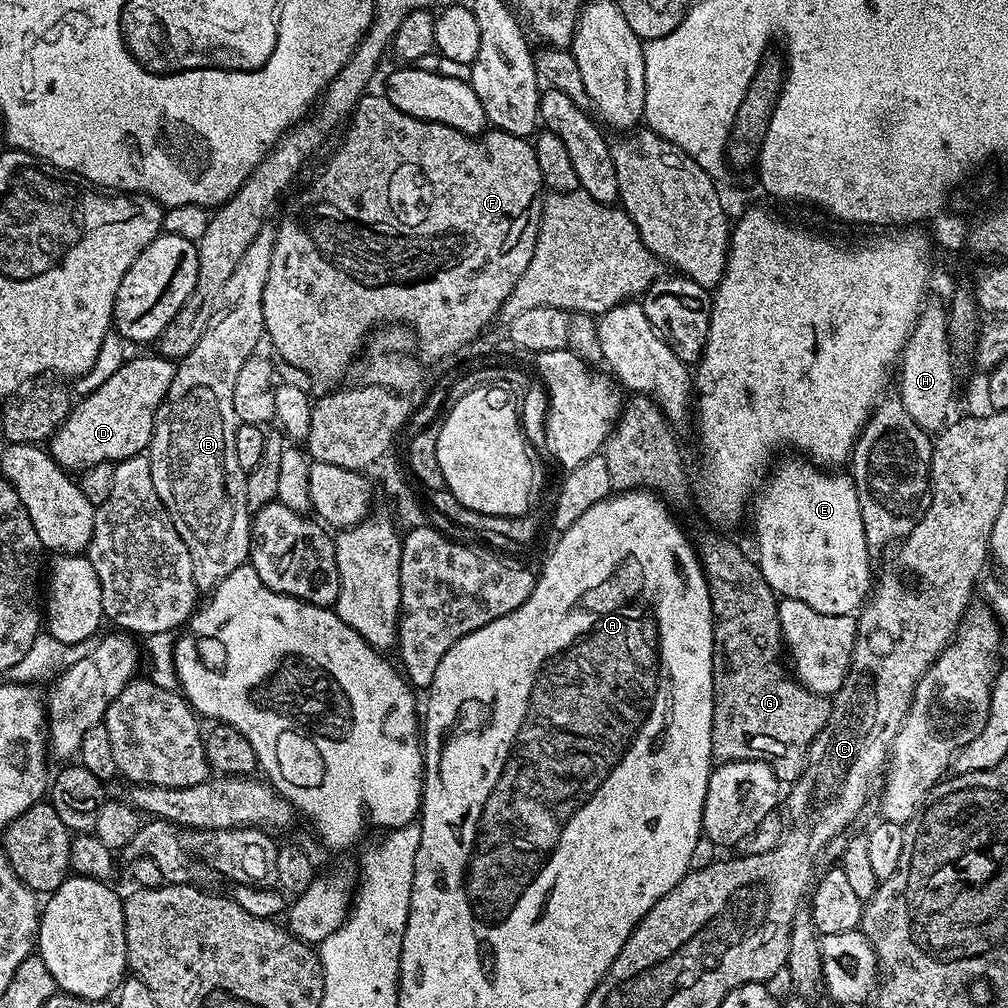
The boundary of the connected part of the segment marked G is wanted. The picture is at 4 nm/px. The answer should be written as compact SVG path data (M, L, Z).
M704 536L698 543L698 555L700 564L704 568L704 577L710 590L710 602L712 603L712 685L714 686L714 714L712 715L712 758L713 761L721 764L730 763L732 760L760 760L764 761L776 772L780 782L795 782L802 774L804 764L808 761L808 748L814 742L814 738L826 726L829 714L832 713L832 706L829 697L820 696L812 692L795 679L786 677L780 673L780 664L776 659L782 653L782 637L780 634L780 609L778 597L772 591L772 587L762 578L762 570L755 559L752 560L732 540L724 536Z

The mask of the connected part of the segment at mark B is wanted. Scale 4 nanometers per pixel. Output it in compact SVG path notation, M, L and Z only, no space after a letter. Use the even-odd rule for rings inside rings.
M265 226L246 246L246 254L234 274L222 286L222 294L216 303L210 322L198 338L198 346L190 350L183 360L176 364L174 382L164 395L164 401L156 412L152 431L152 441L148 443L146 455L150 462L150 478L154 478L154 490L164 504L168 515L176 522L176 529L190 550L190 562L194 570L194 582L201 593L211 593L216 585L229 574L234 574L238 566L249 563L250 542L252 541L252 516L246 498L247 475L238 466L238 454L234 438L238 421L234 410L235 379L243 363L257 351L265 339L264 319L262 318L262 290L266 288L266 274L270 272L270 258L276 241L275 227Z

